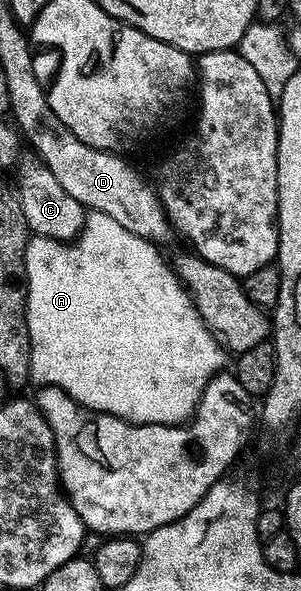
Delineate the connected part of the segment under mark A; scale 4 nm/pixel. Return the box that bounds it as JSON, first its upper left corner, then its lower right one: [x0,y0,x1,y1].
[25,211,227,425]

